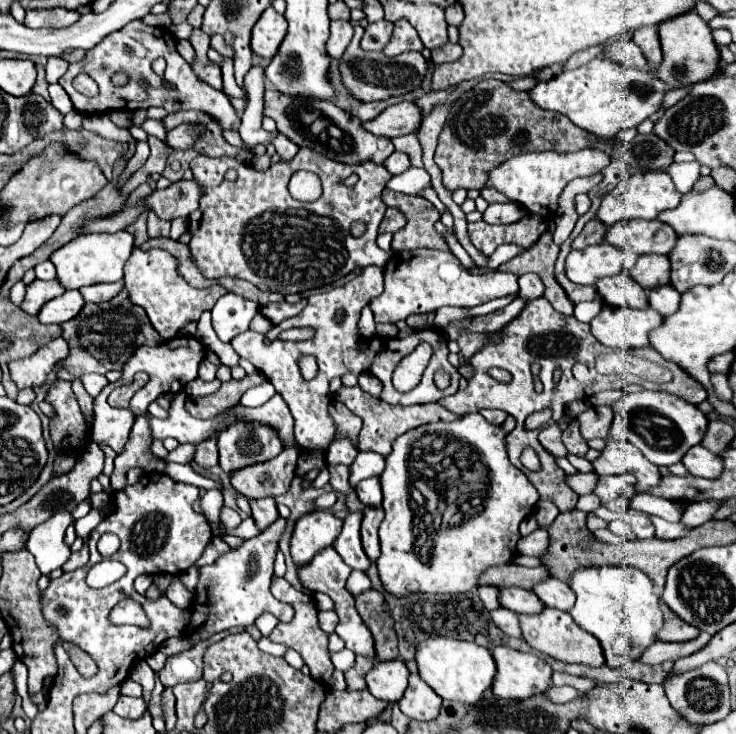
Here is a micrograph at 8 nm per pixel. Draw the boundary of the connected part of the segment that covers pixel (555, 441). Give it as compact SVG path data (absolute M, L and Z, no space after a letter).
M561 419L559 423L555 423L555 425L551 425L551 427L541 429L541 433L539 433L541 445L543 445L551 455L555 455L555 457L565 457L565 455L567 455L567 449L565 449L563 443L561 443L561 425L563 425L563 423L565 423L565 419Z

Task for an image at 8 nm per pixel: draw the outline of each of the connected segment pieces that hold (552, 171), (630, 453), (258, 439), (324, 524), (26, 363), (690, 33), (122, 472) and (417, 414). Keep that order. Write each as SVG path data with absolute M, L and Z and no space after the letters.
M583 149L575 153L559 153L559 151L533 151L523 153L517 157L507 159L491 175L487 175L485 187L497 189L509 197L509 201L515 201L523 205L529 213L539 215L541 219L553 219L555 211L559 209L559 195L567 187L569 181L575 177L587 177L601 173L603 167L611 163L611 155L607 155L601 149Z
M607 439L607 447L601 451L601 455L593 461L597 475L613 475L613 473L631 473L635 475L637 483L635 489L639 493L645 493L647 487L655 487L659 483L661 473L657 465L651 465L645 455L637 451L635 445L627 441L615 441Z
M235 423L219 433L219 465L225 475L239 471L239 467L249 467L255 463L265 463L279 455L281 441L277 433L267 425Z
M313 511L303 515L293 529L291 557L297 567L311 563L311 559L325 547L331 547L343 529L343 521L329 511Z
M63 337L53 339L51 343L47 343L45 347L41 347L39 351L35 351L33 355L25 357L25 359L17 359L9 363L9 371L11 371L11 379L17 383L19 389L25 387L37 387L43 385L47 373L55 367L55 363L59 359L63 359L69 353L69 347L65 343Z
M691 9L683 15L669 19L667 23L659 23L657 27L661 49L663 49L663 61L657 69L657 77L667 83L667 89L677 89L685 85L693 85L705 79L711 79L719 69L719 51L711 37L709 25Z
M143 413L135 419L127 445L123 453L119 453L115 459L115 473L111 475L111 483L115 491L127 485L127 471L133 467L139 467L143 471L155 471L155 473L165 471L167 461L151 453L151 443L153 443L153 435L151 435L149 417L147 413Z
M341 387L335 393L335 399L341 401L351 413L355 413L357 417L361 417L363 421L363 429L359 435L359 449L361 451L375 451L379 455L389 455L391 453L391 445L395 441L395 437L425 425L425 423L433 423L433 421L455 421L457 415L451 411L445 411L439 403L427 403L427 405L411 405L411 407L403 407L403 405L389 405L377 397L371 397L369 393L365 393L361 387Z

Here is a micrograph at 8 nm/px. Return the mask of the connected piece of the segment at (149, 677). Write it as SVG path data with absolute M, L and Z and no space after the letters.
M143 659L143 661L139 661L139 665L133 667L133 671L131 671L129 677L143 687L143 699L146 706L148 706L151 691L153 691L153 687L155 687L155 671L153 671L153 669L147 665L147 661Z

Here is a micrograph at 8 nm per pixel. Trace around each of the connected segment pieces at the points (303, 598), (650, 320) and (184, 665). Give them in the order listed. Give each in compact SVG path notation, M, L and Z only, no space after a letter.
M273 577L271 591L273 591L273 595L275 595L279 601L285 601L285 603L289 603L289 605L295 607L295 617L293 617L289 623L279 623L279 625L271 631L269 639L275 641L275 643L283 643L285 647L295 649L295 651L305 659L305 663L309 665L311 675L313 675L317 681L321 681L321 683L329 683L329 679L331 679L331 675L333 675L333 663L331 663L331 659L329 659L329 651L327 651L327 633L319 627L319 619L317 619L317 613L319 613L319 611L317 611L315 599L313 599L309 593L303 593L303 591L293 589L293 587L291 587L285 579L281 579L281 577Z
M603 305L591 321L591 333L607 347L637 349L649 345L649 331L657 329L663 317L655 309L635 311L629 307Z
M217 633L207 641L197 643L193 649L183 651L179 655L171 655L167 657L167 663L163 667L163 671L159 673L159 679L165 687L173 687L177 683L189 683L189 681L197 681L203 675L203 653L205 649L215 643L221 641L227 633Z

